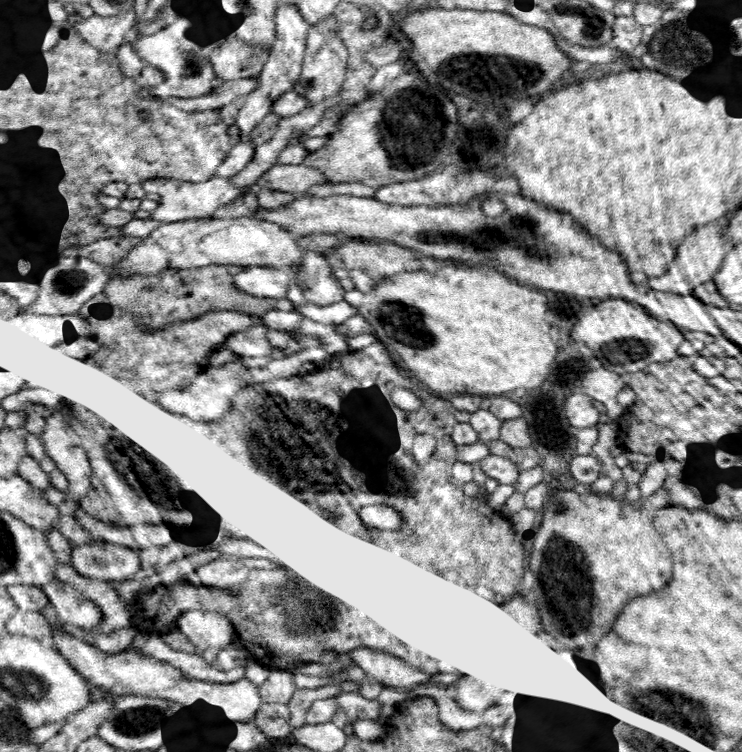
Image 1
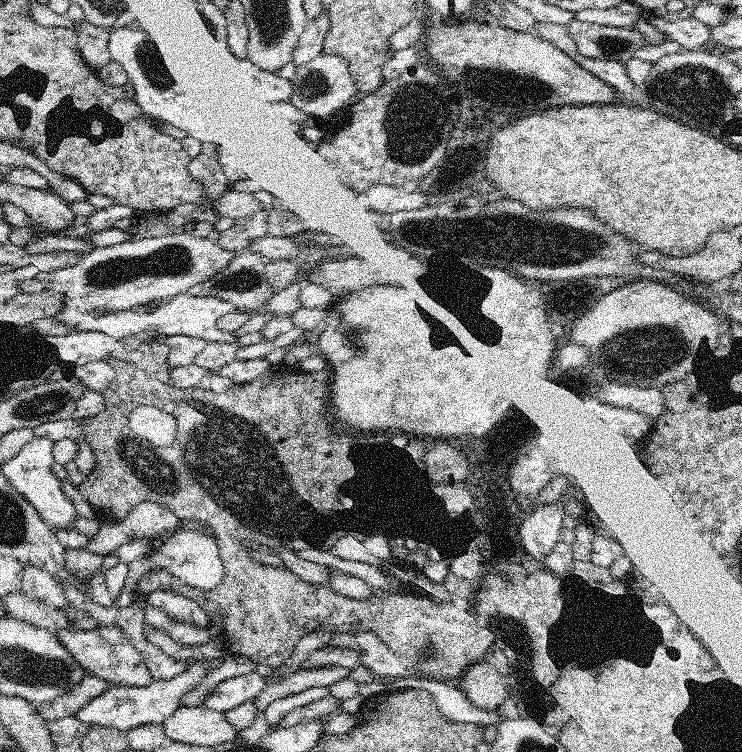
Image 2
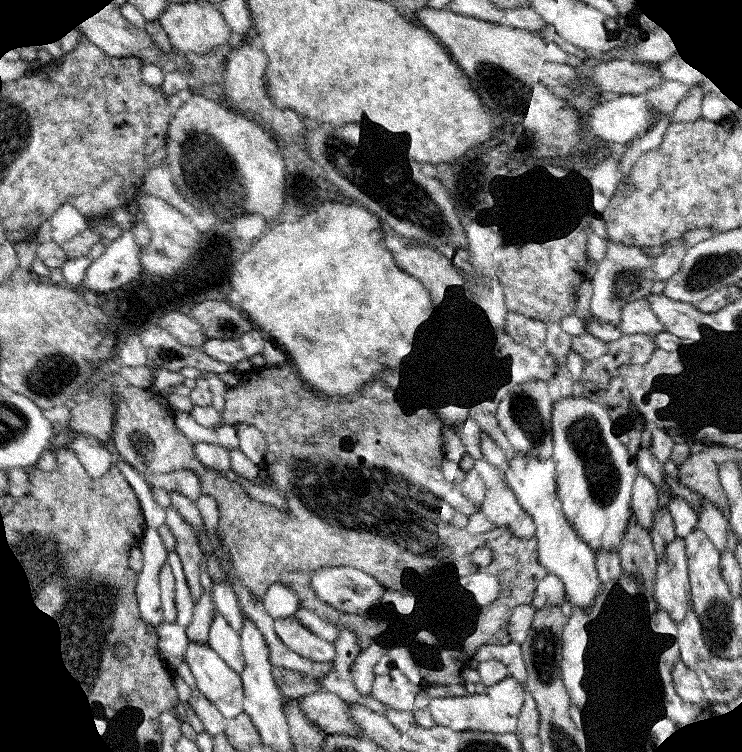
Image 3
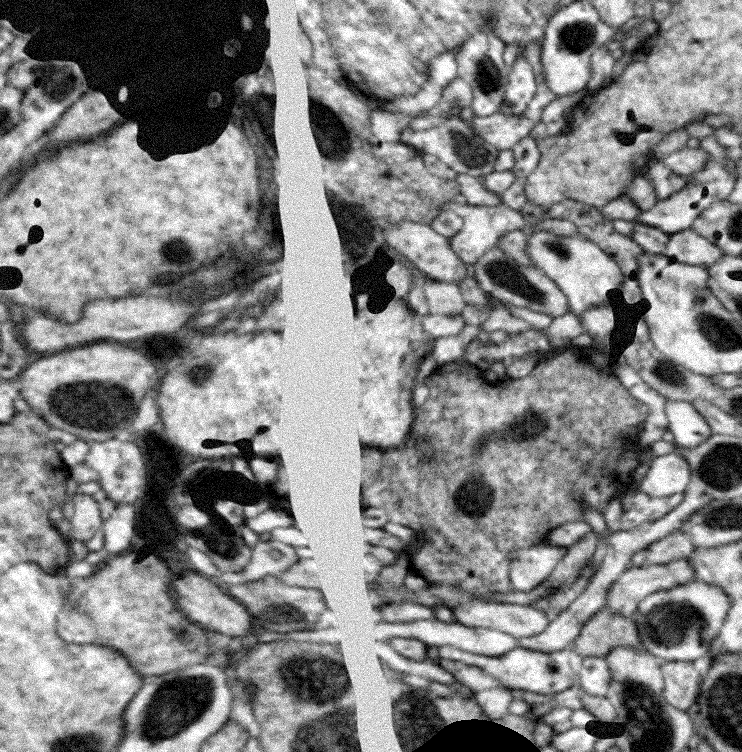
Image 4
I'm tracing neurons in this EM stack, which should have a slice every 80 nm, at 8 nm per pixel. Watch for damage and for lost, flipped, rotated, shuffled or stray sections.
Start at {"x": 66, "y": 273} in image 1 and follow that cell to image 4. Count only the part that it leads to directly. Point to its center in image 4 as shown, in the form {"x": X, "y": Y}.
{"x": 584, "y": 275}

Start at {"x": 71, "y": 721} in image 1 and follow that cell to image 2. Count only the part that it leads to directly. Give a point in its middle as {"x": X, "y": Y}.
{"x": 90, "y": 687}

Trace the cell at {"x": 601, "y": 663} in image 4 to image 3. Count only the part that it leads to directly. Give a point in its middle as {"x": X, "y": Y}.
{"x": 241, "y": 731}

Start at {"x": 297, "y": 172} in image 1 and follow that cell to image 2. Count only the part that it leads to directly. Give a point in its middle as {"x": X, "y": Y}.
{"x": 232, "y": 205}

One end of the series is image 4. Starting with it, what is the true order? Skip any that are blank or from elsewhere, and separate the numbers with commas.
4, 3, 2, 1

